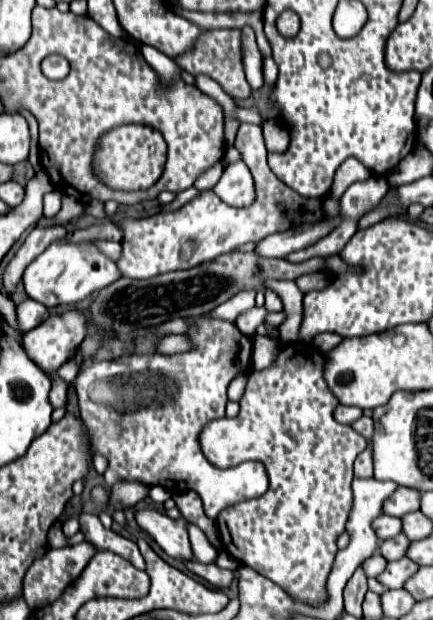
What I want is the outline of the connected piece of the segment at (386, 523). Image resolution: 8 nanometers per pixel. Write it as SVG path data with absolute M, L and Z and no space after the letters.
M380 515L374 523L372 523L376 535L384 541L384 539L392 539L396 535L402 533L402 521L396 519L396 517L390 517L390 515Z

